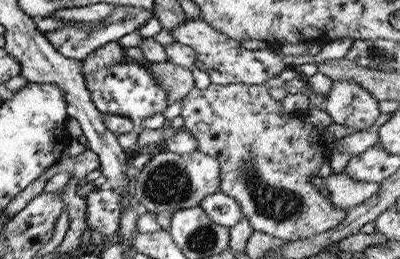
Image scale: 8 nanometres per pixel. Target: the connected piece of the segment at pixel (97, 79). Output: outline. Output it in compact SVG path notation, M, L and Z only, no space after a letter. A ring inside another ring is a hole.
M125 60L116 65L100 68L88 76L84 75L83 78L89 91L89 98L101 114L119 115L132 121L140 121L154 113L161 114L167 106L167 93L152 78L143 62Z

